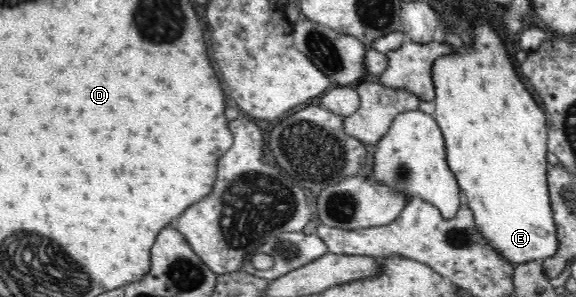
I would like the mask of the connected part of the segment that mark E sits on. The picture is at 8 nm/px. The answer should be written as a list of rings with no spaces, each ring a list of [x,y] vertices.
[[[478,17],[471,26],[473,43],[469,53],[454,50],[436,58],[432,66],[436,119],[445,140],[446,158],[455,174],[460,194],[473,212],[475,225],[487,240],[513,266],[524,262],[542,263],[558,250],[556,223],[548,189],[548,116],[529,89],[504,47],[504,41],[486,19]]]

